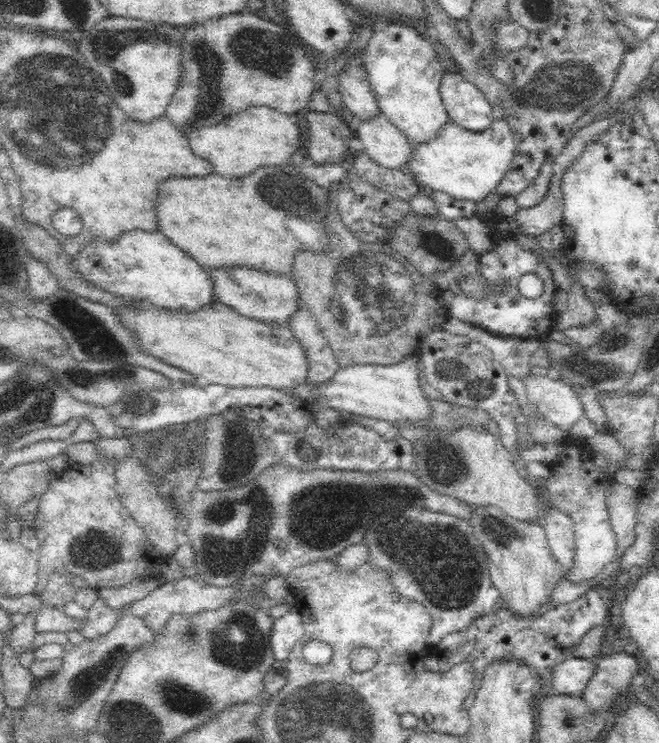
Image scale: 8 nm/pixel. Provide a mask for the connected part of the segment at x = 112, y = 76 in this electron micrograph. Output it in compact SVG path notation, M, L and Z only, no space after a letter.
M112 18L100 20L90 32L82 32L72 38L78 52L108 84L116 104L134 120L150 122L166 114L172 94L176 92L182 76L182 36L184 26L154 24L136 18Z

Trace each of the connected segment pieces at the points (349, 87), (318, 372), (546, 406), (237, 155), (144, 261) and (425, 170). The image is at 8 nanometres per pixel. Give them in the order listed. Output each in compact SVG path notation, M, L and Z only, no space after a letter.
M346 66L338 78L338 84L342 92L342 104L348 108L348 114L352 114L356 120L368 122L382 114L370 90L370 82L364 68Z
M298 300L298 304L300 304L300 310L286 322L286 328L290 328L296 340L304 346L310 386L320 386L328 382L336 374L336 370L342 368L344 364L340 364L334 352L328 348L326 340L318 330L316 316L310 312L310 308L302 300Z
M528 372L522 378L522 384L526 388L528 400L538 406L538 412L550 420L550 424L556 424L562 432L568 434L568 430L582 418L586 418L582 402L578 400L574 386L560 380L550 380L544 372Z
M264 106L246 108L244 112L236 112L232 118L226 118L220 124L190 130L186 138L192 152L210 160L216 172L228 178L248 176L250 172L264 166L284 166L284 162L290 160L298 148L302 148L302 132L296 124L296 118Z
M128 232L122 234L112 246L96 240L72 260L76 264L76 272L86 282L92 282L94 286L118 296L130 296L132 300L148 302L150 306L192 312L216 302L214 286L206 268L190 254L176 248L162 232Z
M494 118L490 128L484 132L472 132L448 122L434 140L412 144L412 154L404 164L404 170L416 178L422 188L432 188L434 192L444 192L450 198L478 204L494 194L504 178L518 174L512 166L516 152L518 142L514 140L514 130L510 130L510 122L502 118Z

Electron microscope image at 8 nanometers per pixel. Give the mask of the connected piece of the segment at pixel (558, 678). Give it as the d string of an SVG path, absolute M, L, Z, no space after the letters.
M568 658L552 672L552 688L560 696L582 694L598 670L596 658Z

